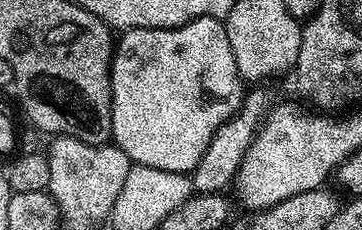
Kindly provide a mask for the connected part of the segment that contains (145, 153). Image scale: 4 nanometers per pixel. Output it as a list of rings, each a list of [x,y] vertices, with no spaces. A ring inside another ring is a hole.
[[[216,17],[192,19],[175,29],[127,29],[117,38],[114,57],[110,60],[110,86],[112,87],[112,141],[120,147],[135,165],[159,168],[160,171],[193,174],[200,163],[212,135],[229,117],[238,112],[244,96],[244,82],[238,73],[236,59],[232,55],[232,43],[228,43],[228,31],[225,24]]]

